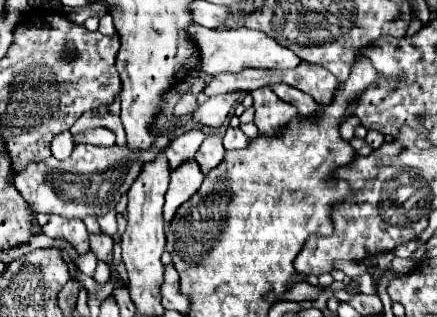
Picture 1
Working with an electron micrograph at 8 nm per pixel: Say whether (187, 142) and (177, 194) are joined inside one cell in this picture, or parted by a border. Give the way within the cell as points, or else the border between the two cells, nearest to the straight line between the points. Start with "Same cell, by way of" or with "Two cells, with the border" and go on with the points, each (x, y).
Two cells, with the border (171, 170), (179, 168), (180, 165), (184, 164), (184, 161), (189, 161), (195, 158)

